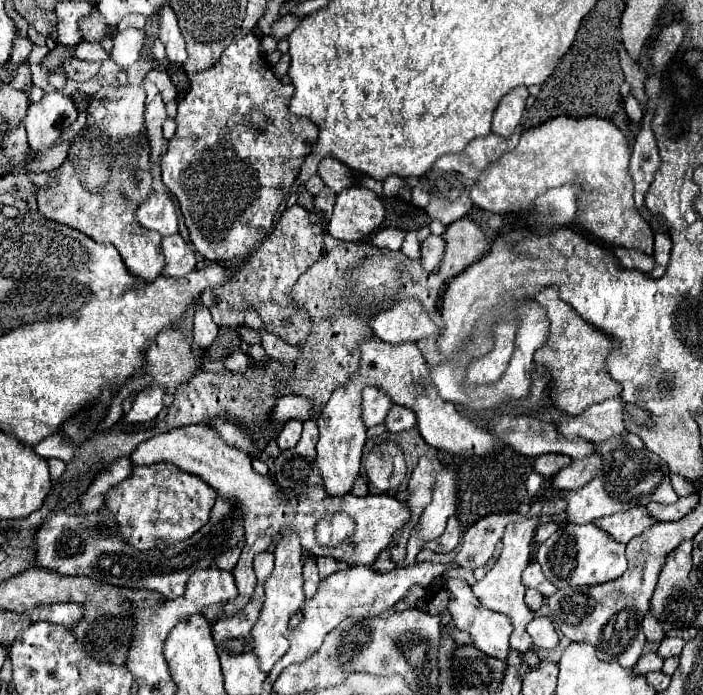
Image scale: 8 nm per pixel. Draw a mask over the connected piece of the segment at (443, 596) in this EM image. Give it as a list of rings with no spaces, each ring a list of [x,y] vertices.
[[[442,589],[442,591],[436,593],[434,599],[428,603],[428,611],[430,611],[432,615],[440,615],[440,617],[442,617],[442,625],[446,625],[446,623],[452,621],[450,613],[448,613],[448,601],[450,601],[450,593],[448,593],[446,589]]]

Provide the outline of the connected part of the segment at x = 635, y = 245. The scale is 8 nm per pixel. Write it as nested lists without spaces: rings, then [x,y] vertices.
[[[554,117],[524,131],[516,149],[502,155],[482,173],[470,197],[480,209],[506,215],[528,211],[534,199],[552,187],[582,185],[586,193],[578,197],[578,225],[614,247],[630,247],[624,257],[622,249],[616,249],[618,261],[628,269],[650,273],[654,269],[654,233],[634,205],[634,183],[628,173],[630,153],[626,137],[608,119]]]

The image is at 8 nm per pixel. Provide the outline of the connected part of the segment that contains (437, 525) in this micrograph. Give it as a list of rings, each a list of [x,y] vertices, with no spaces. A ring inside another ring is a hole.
[[[444,469],[436,473],[432,503],[422,511],[420,533],[424,541],[436,539],[444,533],[448,517],[456,513],[456,505],[456,473],[452,469]]]

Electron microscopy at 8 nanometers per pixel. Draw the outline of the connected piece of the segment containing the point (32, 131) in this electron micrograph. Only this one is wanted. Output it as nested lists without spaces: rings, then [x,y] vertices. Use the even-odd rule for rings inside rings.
[[[50,91],[38,103],[32,103],[22,119],[30,149],[34,153],[50,149],[60,139],[64,129],[76,121],[76,115],[78,111],[74,101],[58,91]]]

